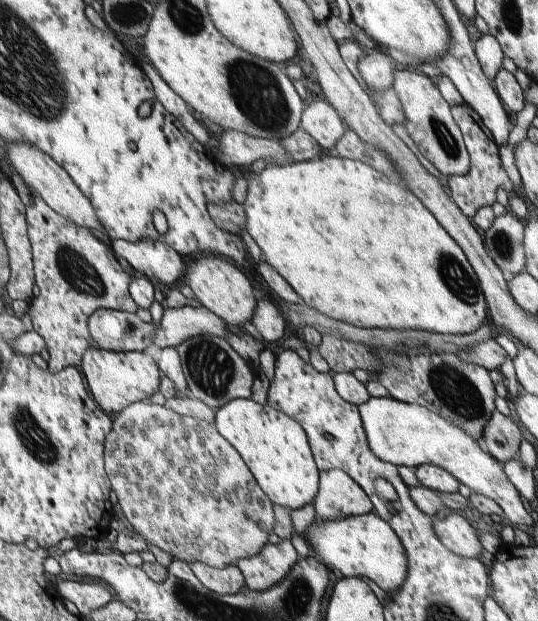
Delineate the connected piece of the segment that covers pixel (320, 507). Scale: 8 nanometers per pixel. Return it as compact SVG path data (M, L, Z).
M341 469L321 471L319 493L312 505L316 511L317 521L365 515L373 511L374 507L366 491Z

